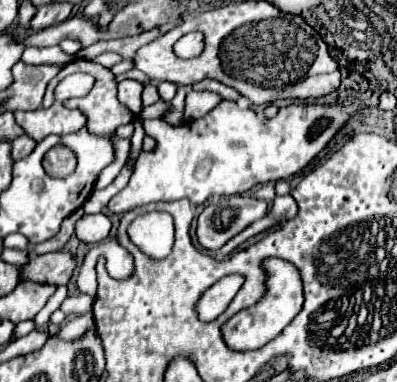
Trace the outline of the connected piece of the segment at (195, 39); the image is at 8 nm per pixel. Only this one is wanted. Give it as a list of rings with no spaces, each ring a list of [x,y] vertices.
[[[195,31],[193,34],[185,34],[179,42],[176,42],[174,52],[181,58],[193,58],[203,50],[203,34]]]

